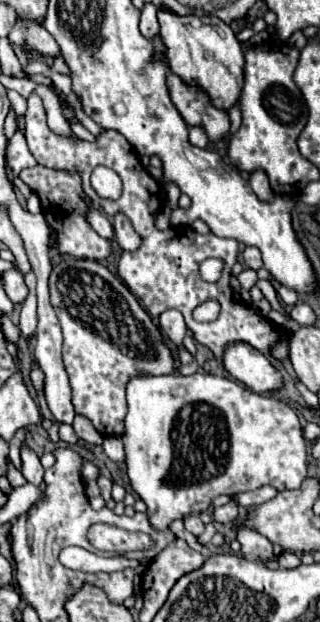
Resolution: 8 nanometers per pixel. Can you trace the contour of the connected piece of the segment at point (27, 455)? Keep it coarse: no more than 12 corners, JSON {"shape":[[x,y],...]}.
{"shape":[[29,446],[21,448],[21,474],[31,484],[43,482],[43,466]]}

